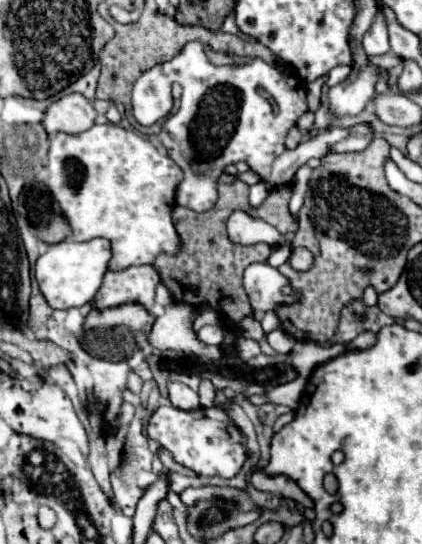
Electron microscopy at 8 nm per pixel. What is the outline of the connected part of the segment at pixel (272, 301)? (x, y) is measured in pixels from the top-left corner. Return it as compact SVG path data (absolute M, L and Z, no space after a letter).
M250 263L246 267L244 289L254 311L270 311L280 303L294 303L298 299L288 279L268 263Z

